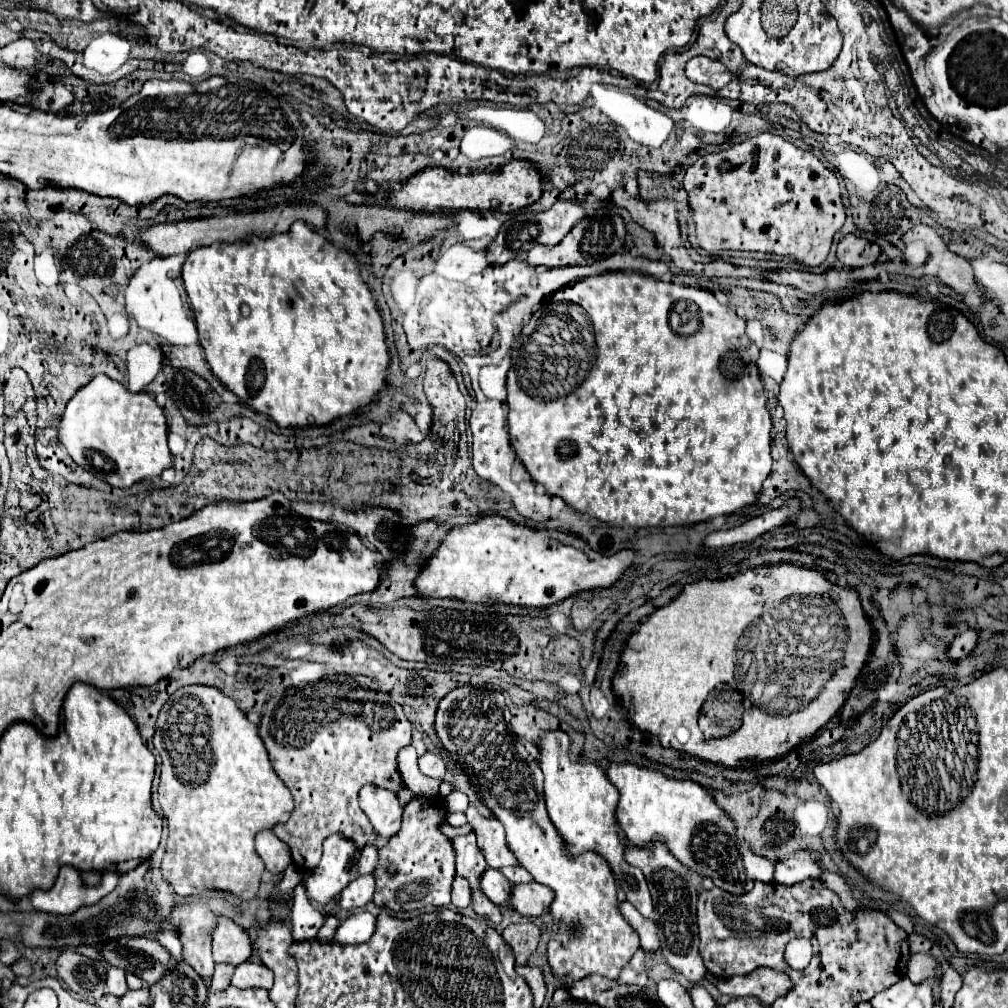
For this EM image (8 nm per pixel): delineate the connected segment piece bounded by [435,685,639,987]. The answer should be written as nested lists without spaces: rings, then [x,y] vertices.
[[[471,685],[457,687],[447,697],[441,699],[437,709],[435,727],[437,727],[439,741],[453,757],[457,757],[457,761],[461,761],[461,765],[465,767],[465,773],[473,783],[473,789],[483,797],[487,807],[493,811],[493,815],[503,823],[507,831],[507,845],[519,859],[519,865],[529,869],[529,873],[537,883],[543,883],[555,891],[555,899],[551,905],[555,931],[547,951],[553,975],[565,981],[567,987],[569,983],[575,983],[577,979],[583,979],[585,975],[591,975],[591,973],[617,979],[621,969],[639,949],[639,937],[635,929],[627,923],[623,913],[619,911],[613,873],[605,863],[605,859],[601,859],[601,855],[597,853],[569,855],[569,851],[561,843],[557,829],[553,827],[553,823],[549,823],[549,815],[545,811],[545,799],[541,793],[543,773],[539,769],[539,763],[527,753],[523,743],[511,733],[509,719],[505,723],[505,709],[507,709],[505,697],[499,691],[477,689]]]

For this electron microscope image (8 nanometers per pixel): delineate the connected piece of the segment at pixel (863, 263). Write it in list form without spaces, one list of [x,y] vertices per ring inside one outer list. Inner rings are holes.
[[[847,235],[839,241],[837,245],[837,259],[841,261],[843,267],[855,269],[855,267],[867,267],[875,265],[881,249],[875,243],[869,243],[867,239]]]

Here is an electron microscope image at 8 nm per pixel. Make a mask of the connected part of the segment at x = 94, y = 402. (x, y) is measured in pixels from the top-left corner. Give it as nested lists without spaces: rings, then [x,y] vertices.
[[[97,375],[67,403],[61,419],[61,443],[81,467],[113,487],[131,487],[141,479],[153,479],[171,467],[167,447],[167,421],[163,409],[147,393],[131,393],[107,375]]]

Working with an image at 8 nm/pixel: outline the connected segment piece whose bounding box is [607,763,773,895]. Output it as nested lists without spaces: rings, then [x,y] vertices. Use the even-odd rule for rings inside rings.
[[[611,763],[607,777],[621,795],[617,805],[617,821],[631,845],[647,847],[655,841],[665,843],[671,855],[687,869],[697,871],[703,877],[711,877],[717,887],[733,895],[751,891],[755,881],[773,881],[773,863],[749,847],[733,845],[733,821],[723,809],[717,807],[709,791],[701,785],[693,781],[667,779],[659,771],[643,769],[631,763]]]

